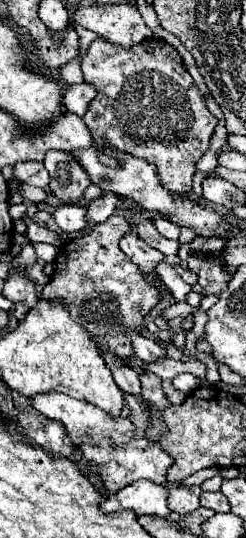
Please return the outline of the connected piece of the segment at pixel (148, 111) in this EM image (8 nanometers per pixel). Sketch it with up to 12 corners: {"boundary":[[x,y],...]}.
{"boundary":[[96,39],[82,117],[172,195],[218,121],[180,53]]}

